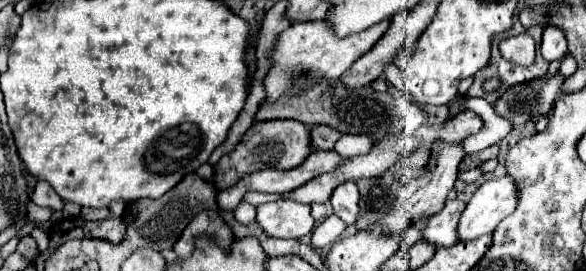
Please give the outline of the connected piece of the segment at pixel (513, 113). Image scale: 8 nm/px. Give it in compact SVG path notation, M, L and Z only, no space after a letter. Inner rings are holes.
M554 73L520 83L516 87L508 87L492 107L500 117L508 119L512 127L524 127L536 117L548 115L552 111L554 101L562 95L564 81L564 75Z

